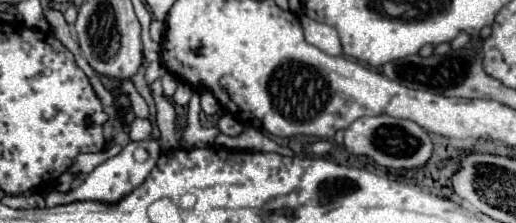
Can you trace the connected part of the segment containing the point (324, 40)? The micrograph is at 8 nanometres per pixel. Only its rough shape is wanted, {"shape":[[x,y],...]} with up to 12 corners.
{"shape":[[303,16],[305,40],[341,54],[335,28]]}

